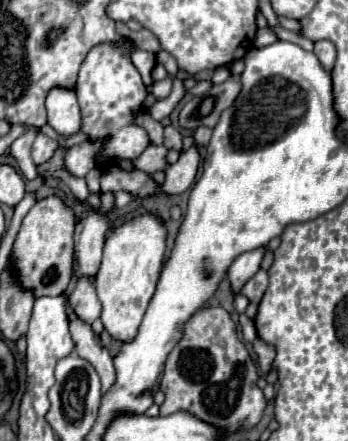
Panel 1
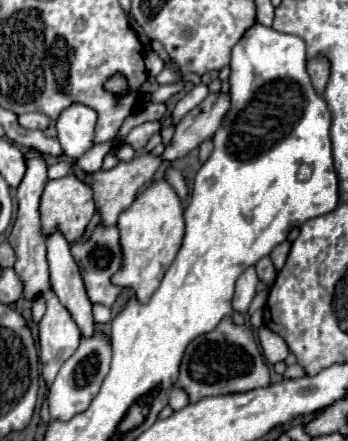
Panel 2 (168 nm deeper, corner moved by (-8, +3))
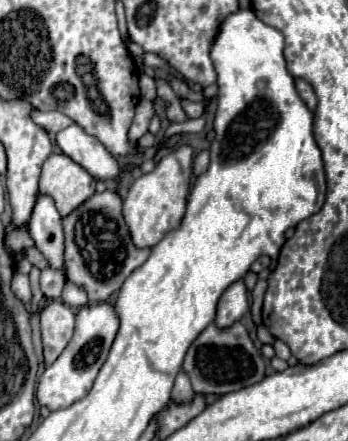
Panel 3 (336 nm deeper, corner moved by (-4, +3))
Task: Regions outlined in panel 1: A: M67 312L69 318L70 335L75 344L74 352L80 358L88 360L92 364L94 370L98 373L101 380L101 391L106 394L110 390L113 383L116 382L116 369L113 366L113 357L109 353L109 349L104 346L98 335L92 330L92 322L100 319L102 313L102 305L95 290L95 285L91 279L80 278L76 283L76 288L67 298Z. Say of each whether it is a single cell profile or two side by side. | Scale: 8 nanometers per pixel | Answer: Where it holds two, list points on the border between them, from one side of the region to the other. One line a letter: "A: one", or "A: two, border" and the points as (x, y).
A: two, border (68, 305), (70, 310), (79, 319), (90, 325)

